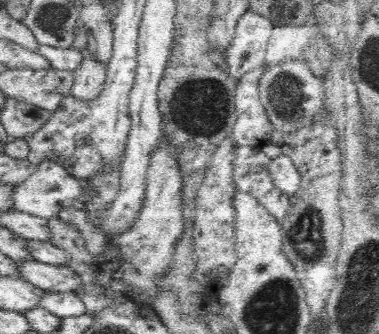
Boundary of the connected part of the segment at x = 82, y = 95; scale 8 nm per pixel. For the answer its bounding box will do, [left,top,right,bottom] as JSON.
[70,49,107,101]

